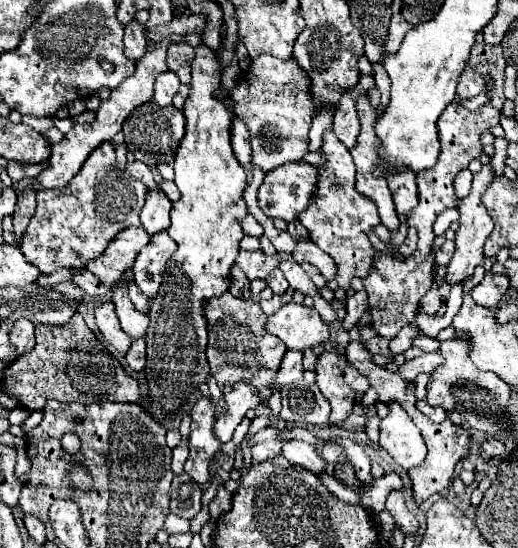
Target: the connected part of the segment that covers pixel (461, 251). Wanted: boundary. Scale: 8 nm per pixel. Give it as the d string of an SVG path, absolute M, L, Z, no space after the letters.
M489 162L489 164L485 164L481 168L481 172L477 172L473 176L471 194L459 202L459 214L461 214L461 218L459 218L459 230L457 230L457 236L455 236L457 248L455 248L455 254L453 254L453 258L451 258L449 266L447 266L447 276L445 276L445 280L449 284L463 282L467 276L473 274L475 266L483 264L483 244L485 244L487 236L493 230L493 222L491 222L491 216L487 214L487 208L481 202L481 196L483 196L483 190L487 190L487 186L493 182L493 178L495 178L495 172L493 172L493 166Z

